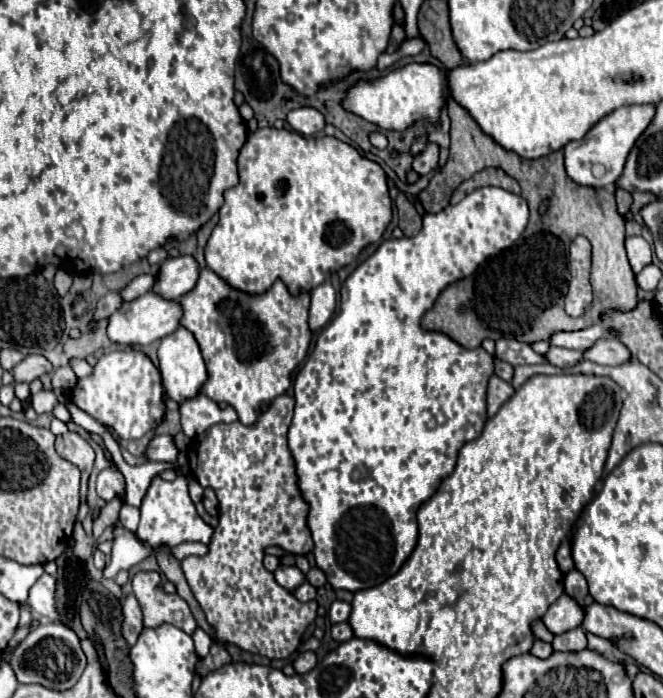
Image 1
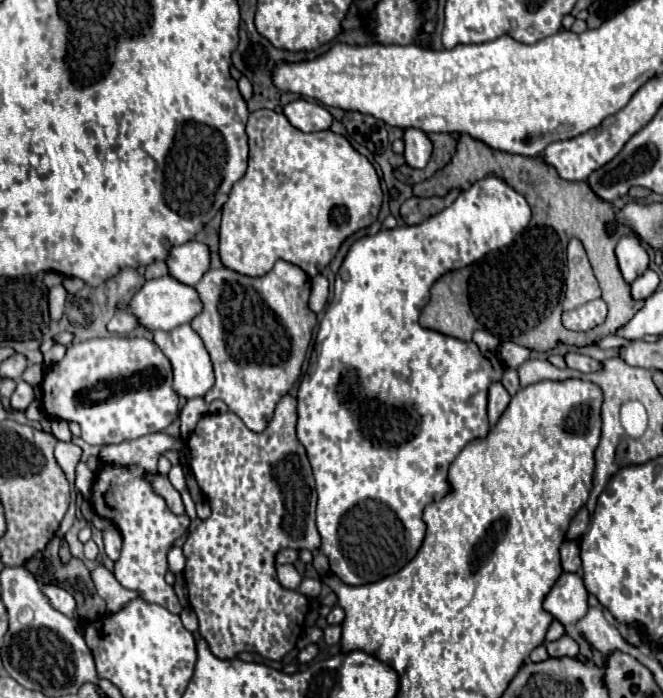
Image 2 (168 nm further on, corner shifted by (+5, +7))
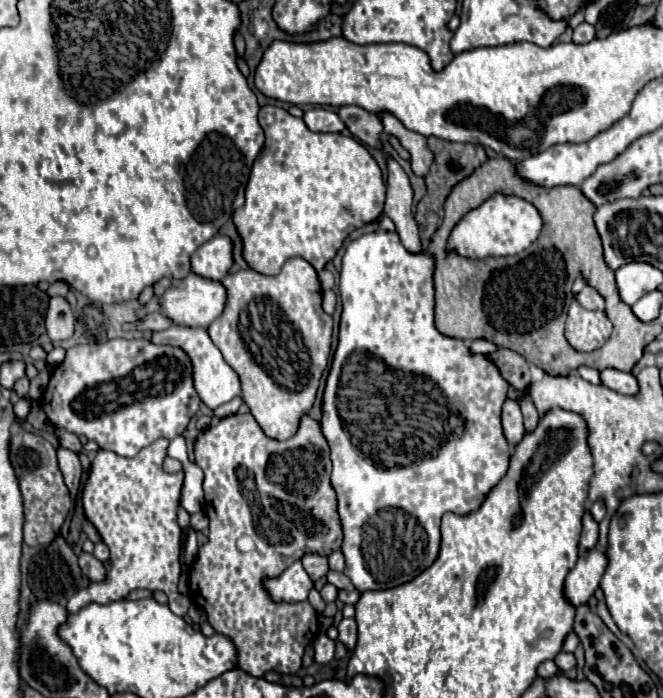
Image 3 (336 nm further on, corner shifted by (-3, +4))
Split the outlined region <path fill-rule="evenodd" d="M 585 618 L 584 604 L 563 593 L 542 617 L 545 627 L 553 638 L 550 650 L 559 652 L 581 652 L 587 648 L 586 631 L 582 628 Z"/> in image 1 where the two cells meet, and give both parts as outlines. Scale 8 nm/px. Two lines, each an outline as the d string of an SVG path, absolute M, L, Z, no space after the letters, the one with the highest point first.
M563 593L549 606L547 613L542 617L542 622L554 636L563 634L572 628L582 627L584 618L584 604L571 598L569 594Z
M582 627L572 628L563 634L554 635L550 650L559 652L581 652L587 648L586 631Z

